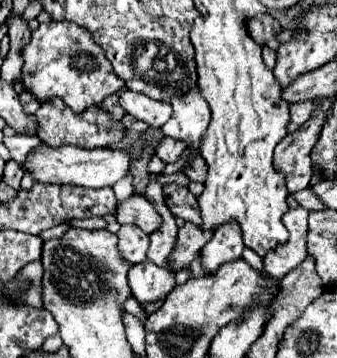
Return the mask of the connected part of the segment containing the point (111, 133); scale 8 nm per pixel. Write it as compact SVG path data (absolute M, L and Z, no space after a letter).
M49 98L47 102L41 102L39 110L35 112L35 118L39 120L39 138L47 146L79 146L79 148L109 148L117 146L117 142L123 138L125 130L121 124L111 122L111 118L97 106L91 106L83 112L71 112L61 98Z

